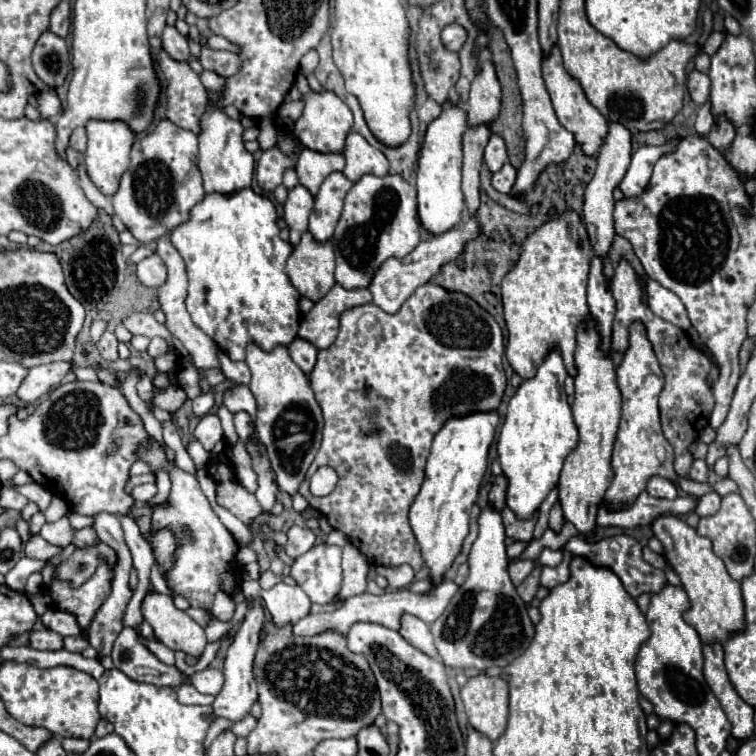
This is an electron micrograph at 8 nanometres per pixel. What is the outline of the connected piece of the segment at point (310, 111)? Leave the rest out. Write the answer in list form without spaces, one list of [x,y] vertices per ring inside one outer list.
[[[303,74],[297,76],[295,86],[301,92],[301,100],[305,104],[301,118],[295,122],[295,136],[297,140],[311,150],[317,152],[341,152],[343,144],[345,144],[345,136],[353,126],[353,114],[351,110],[345,106],[345,102],[341,102],[341,98],[337,98],[337,94],[333,94],[331,90],[319,90],[315,92],[313,88],[309,88],[307,80]]]

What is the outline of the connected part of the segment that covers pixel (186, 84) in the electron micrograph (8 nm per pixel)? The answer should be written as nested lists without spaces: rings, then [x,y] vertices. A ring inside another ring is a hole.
[[[163,48],[157,52],[157,60],[165,80],[167,118],[197,134],[199,118],[205,112],[207,102],[207,90],[203,88],[199,74],[195,74],[187,62],[171,58]]]

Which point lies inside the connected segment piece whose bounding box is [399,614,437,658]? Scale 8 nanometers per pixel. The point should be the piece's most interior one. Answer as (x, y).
(416, 632)

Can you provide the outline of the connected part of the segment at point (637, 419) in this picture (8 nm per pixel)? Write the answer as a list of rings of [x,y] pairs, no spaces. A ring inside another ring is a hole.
[[[633,322],[629,328],[629,348],[625,350],[623,360],[617,368],[617,384],[619,384],[619,390],[623,396],[623,408],[621,408],[621,422],[619,422],[617,438],[613,444],[613,460],[611,460],[613,480],[605,492],[605,502],[611,508],[619,510],[619,508],[631,504],[635,500],[635,496],[641,490],[645,490],[647,480],[651,476],[669,478],[685,494],[695,496],[695,498],[707,494],[709,490],[715,490],[721,496],[725,496],[729,492],[739,492],[739,486],[731,478],[723,478],[711,486],[711,484],[691,480],[689,476],[681,478],[673,470],[673,448],[667,442],[667,438],[663,436],[661,420],[659,420],[659,394],[663,390],[663,372],[659,368],[659,362],[653,354],[653,346],[647,340],[647,332],[641,322]]]

